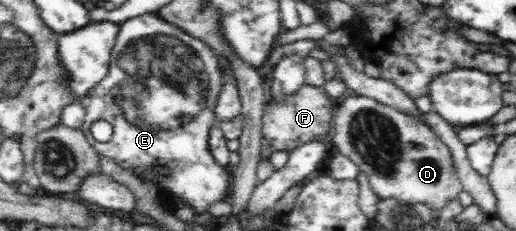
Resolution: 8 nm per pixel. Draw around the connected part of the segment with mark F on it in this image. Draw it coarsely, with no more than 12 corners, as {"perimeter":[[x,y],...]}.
{"perimeter":[[322,86],[268,98],[262,160],[322,141],[335,110]]}

